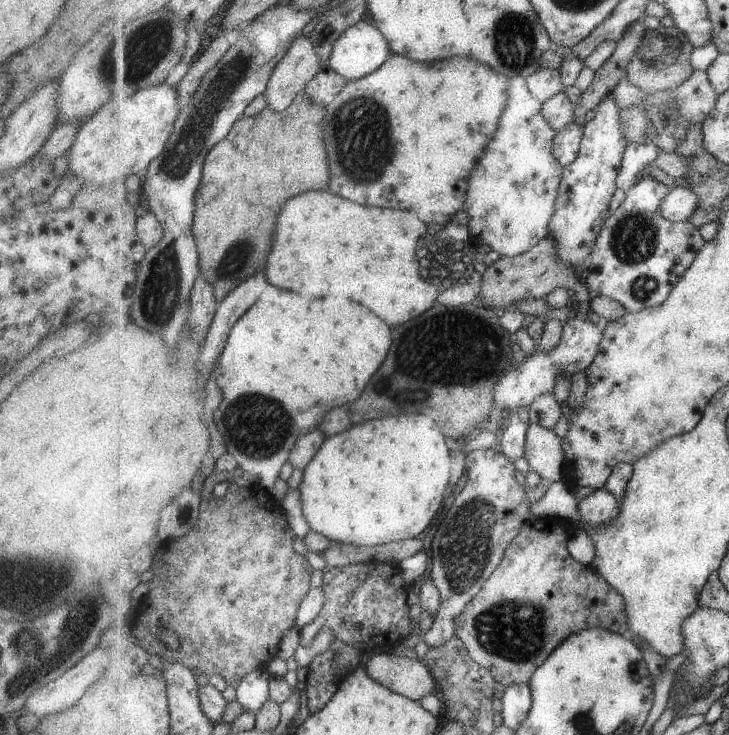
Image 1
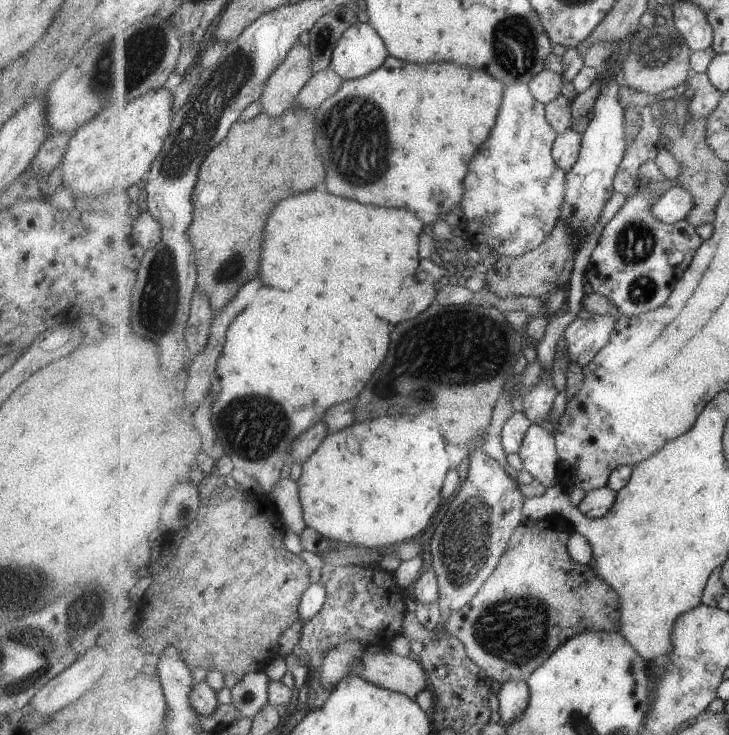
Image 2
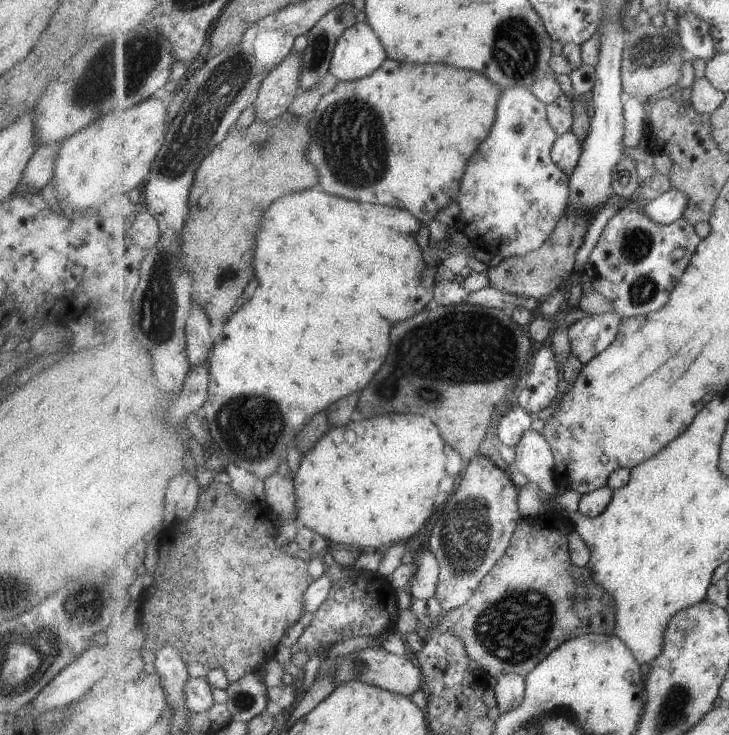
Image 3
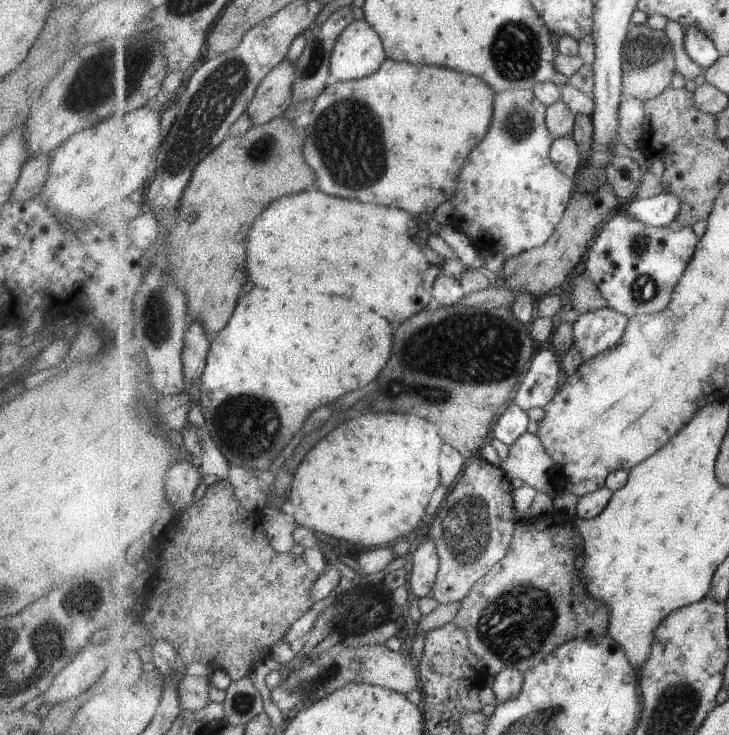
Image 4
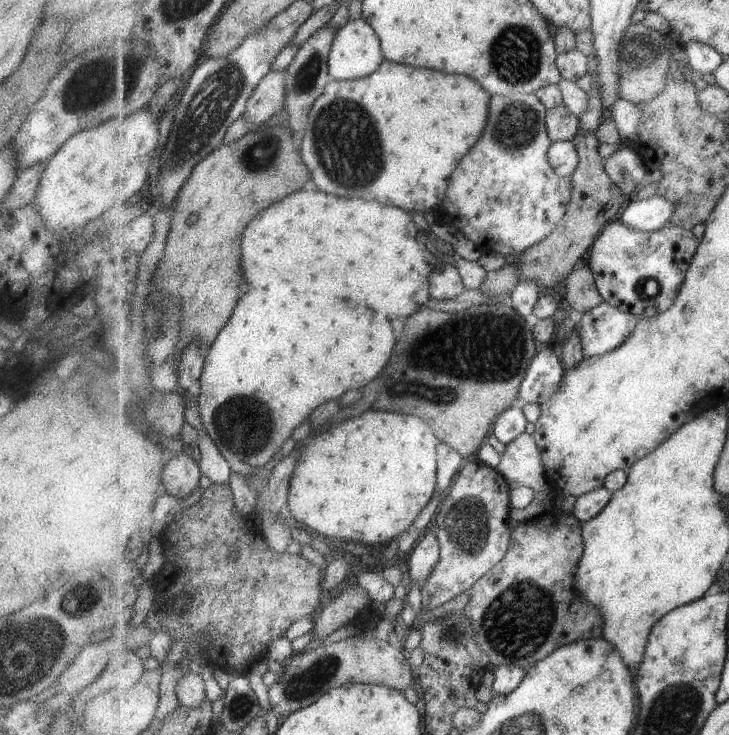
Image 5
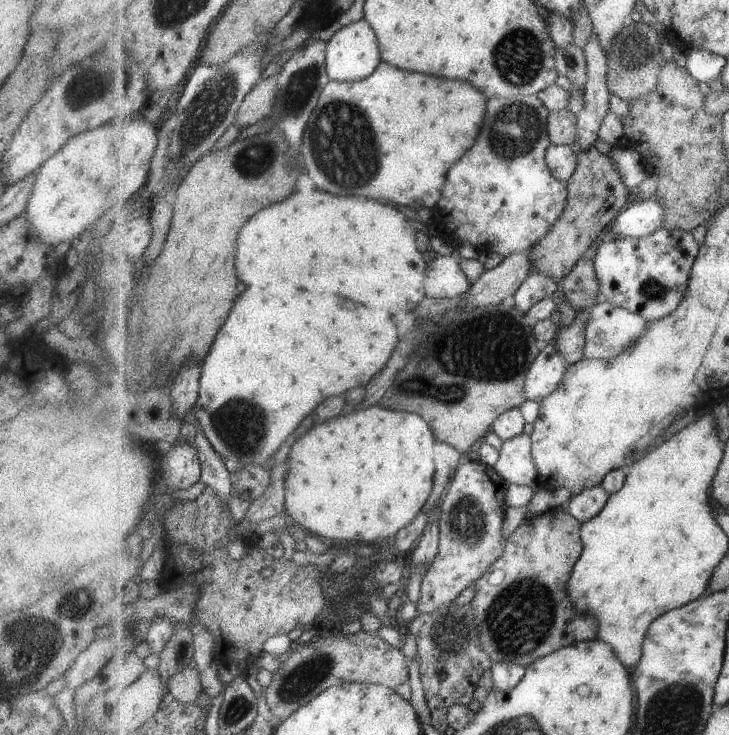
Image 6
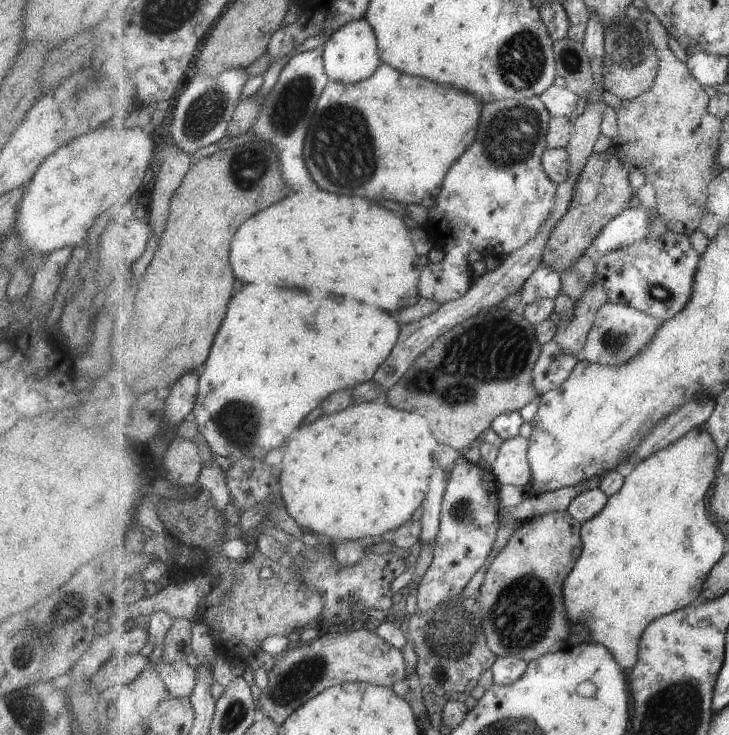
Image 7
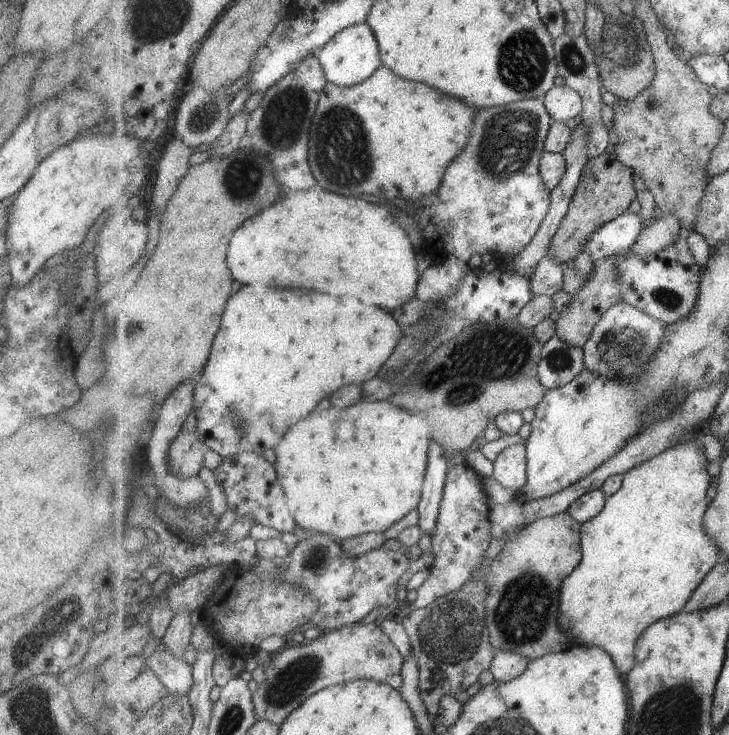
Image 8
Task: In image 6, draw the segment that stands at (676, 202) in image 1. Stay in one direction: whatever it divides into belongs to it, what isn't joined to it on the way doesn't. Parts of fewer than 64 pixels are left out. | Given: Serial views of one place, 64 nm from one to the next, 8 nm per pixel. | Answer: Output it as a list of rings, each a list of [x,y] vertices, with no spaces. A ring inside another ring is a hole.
[[[641,199],[616,216],[603,235],[613,231],[620,237],[644,237],[664,226],[666,208],[658,199]]]

